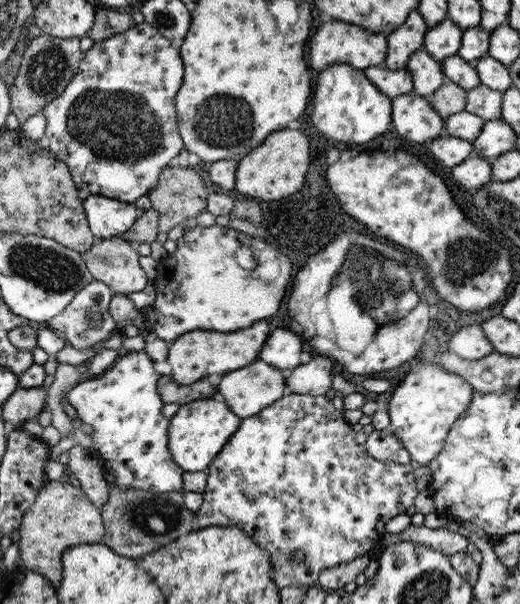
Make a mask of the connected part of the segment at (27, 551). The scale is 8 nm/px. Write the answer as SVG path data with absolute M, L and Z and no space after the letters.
M49 480L39 489L33 504L19 520L18 533L17 549L21 564L27 571L39 574L53 587L57 587L62 578L63 550L85 543L101 544L105 531L100 510L91 505L80 487Z

